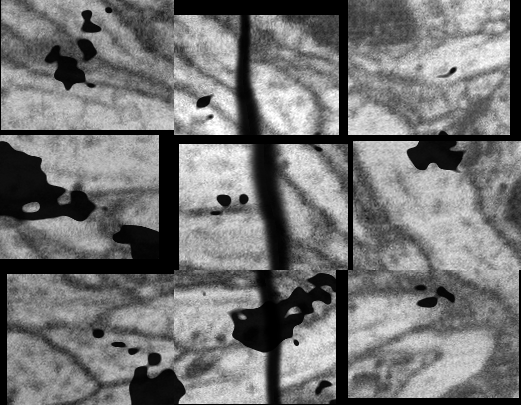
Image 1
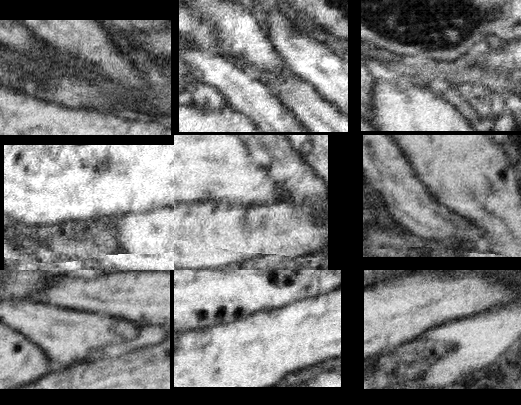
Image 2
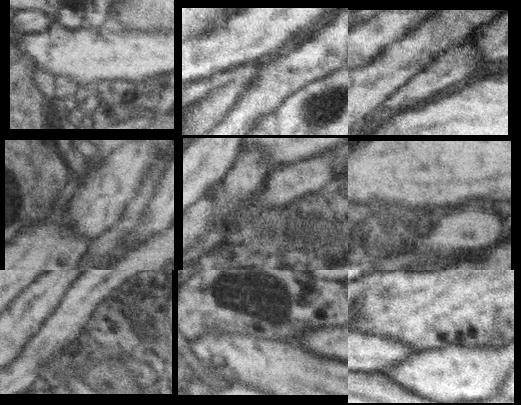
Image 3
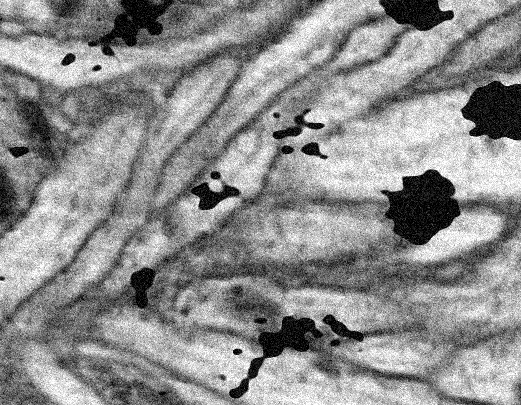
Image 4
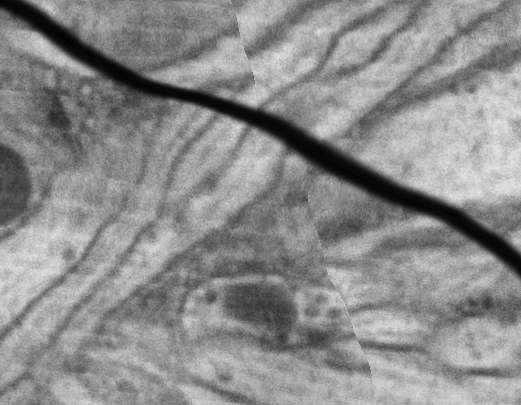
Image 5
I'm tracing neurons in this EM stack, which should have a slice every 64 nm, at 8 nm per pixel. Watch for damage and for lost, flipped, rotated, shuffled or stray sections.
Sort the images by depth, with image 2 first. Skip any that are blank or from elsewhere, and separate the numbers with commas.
2, 1, 4, 5, 3

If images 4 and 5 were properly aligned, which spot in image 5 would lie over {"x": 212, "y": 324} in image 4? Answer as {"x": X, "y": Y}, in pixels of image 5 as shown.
{"x": 221, "y": 324}

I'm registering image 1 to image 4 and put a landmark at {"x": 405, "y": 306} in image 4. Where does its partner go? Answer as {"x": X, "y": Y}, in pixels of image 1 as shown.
{"x": 135, "y": 310}

